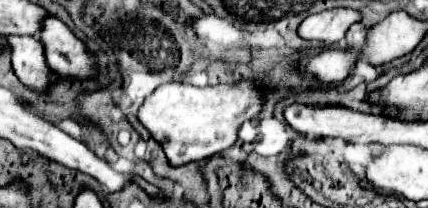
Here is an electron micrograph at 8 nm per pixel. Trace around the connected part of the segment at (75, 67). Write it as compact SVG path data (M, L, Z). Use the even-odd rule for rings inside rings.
M47 16L41 20L39 40L45 48L47 66L53 72L77 78L89 78L97 74L93 58L85 50L85 44L75 38L75 34L55 16Z

